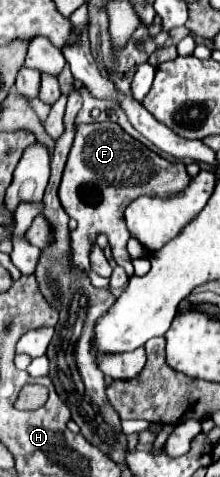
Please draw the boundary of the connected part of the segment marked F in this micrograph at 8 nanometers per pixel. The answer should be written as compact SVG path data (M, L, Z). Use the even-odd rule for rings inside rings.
M113 122L79 124L61 180L61 204L65 212L79 222L77 228L71 232L67 256L71 266L87 272L89 246L91 242L95 242L97 234L105 232L117 266L121 266L127 272L127 276L131 276L133 266L127 254L129 234L123 222L123 210L129 206L131 200L143 194L171 196L173 192L181 192L189 184L189 180L191 178L187 176L185 164L181 160L169 162L161 158L159 154L151 152L141 142L125 134L119 124Z

